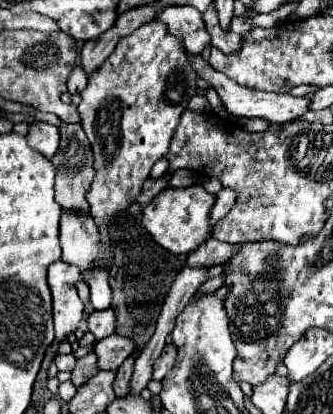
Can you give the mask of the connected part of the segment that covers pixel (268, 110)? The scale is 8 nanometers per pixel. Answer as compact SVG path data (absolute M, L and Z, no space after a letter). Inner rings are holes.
M187 54L187 60L191 60L191 66L193 70L199 74L199 78L203 78L205 82L209 82L221 102L225 104L225 108L229 110L231 116L245 116L245 118L265 118L269 122L275 122L275 124L285 124L285 122L291 122L295 118L301 118L305 112L309 112L309 98L295 98L295 96L289 96L289 94L273 94L273 92L261 92L261 90L251 90L251 88L243 88L243 86L237 86L233 80L229 80L225 74L213 70L205 60L203 56L193 56L193 54Z

